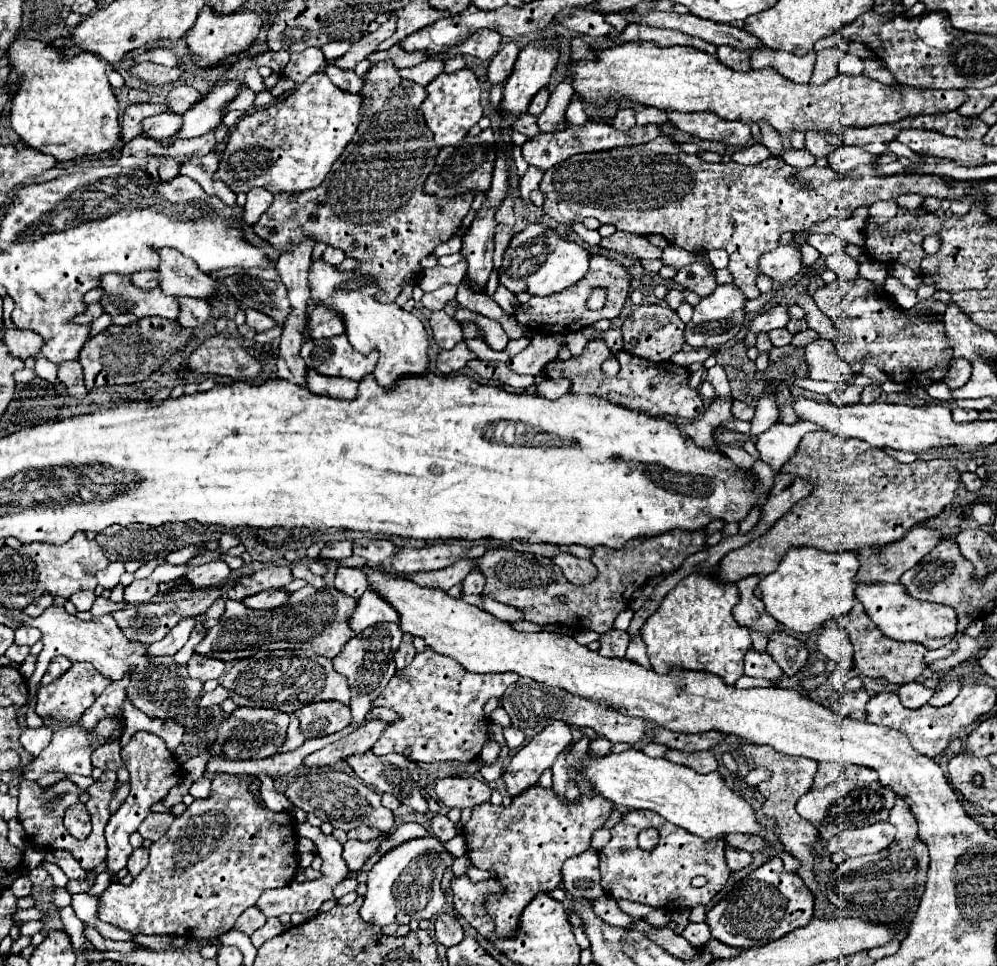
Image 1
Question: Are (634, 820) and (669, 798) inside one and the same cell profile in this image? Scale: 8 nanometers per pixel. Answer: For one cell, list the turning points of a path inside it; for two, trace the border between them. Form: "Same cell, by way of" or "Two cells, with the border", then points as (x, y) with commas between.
Two cells, with the border (625, 811), (646, 809), (650, 812), (659, 813), (661, 817), (670, 821), (673, 825), (682, 827), (697, 837), (702, 837), (706, 840), (724, 838)

